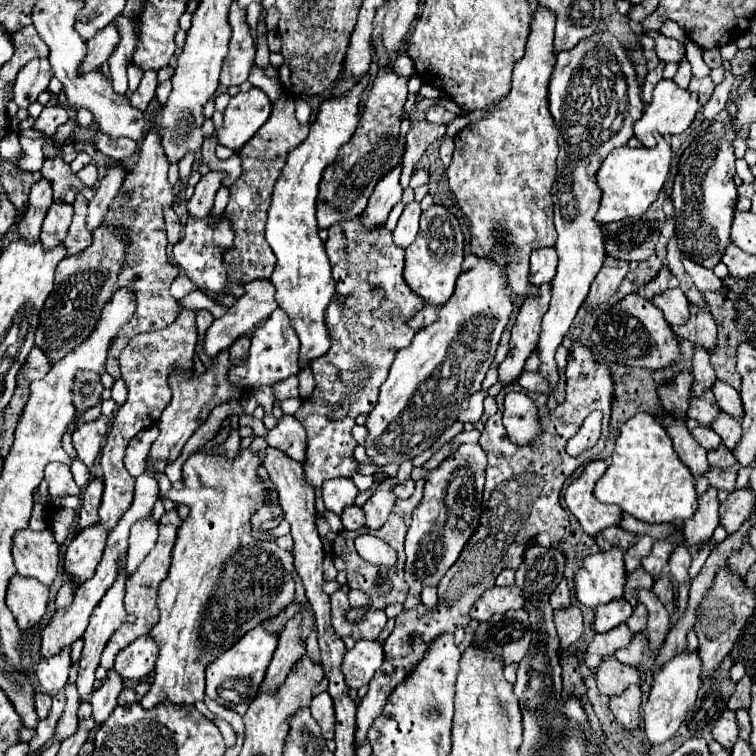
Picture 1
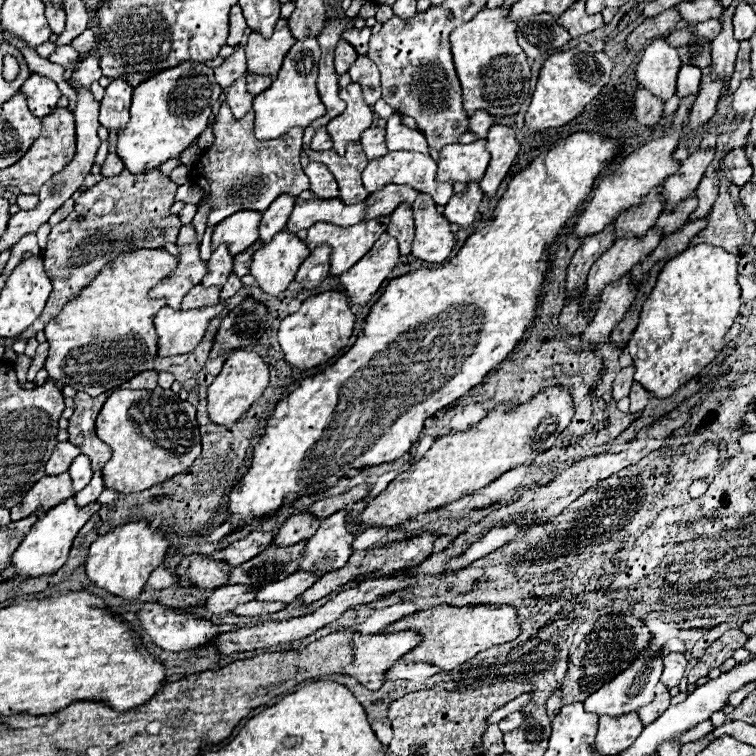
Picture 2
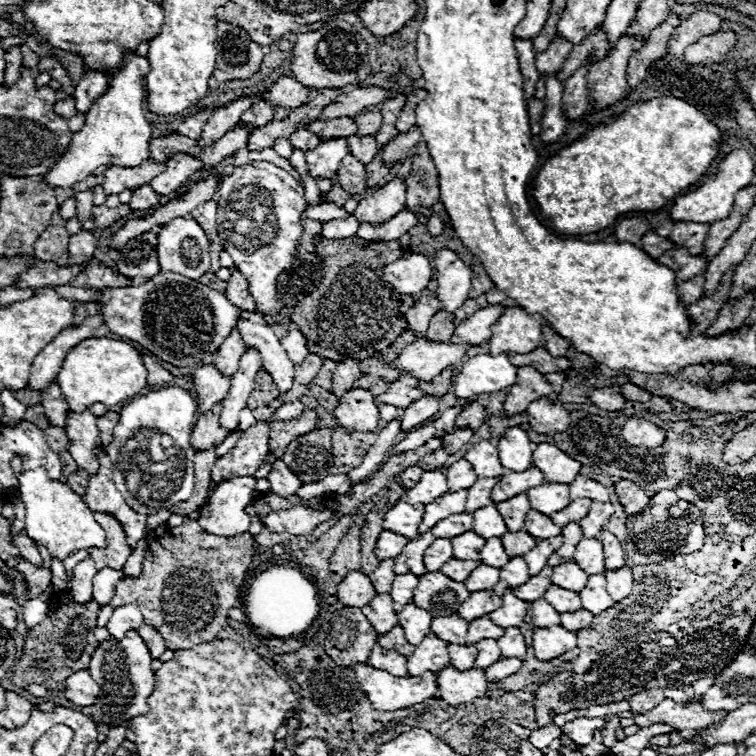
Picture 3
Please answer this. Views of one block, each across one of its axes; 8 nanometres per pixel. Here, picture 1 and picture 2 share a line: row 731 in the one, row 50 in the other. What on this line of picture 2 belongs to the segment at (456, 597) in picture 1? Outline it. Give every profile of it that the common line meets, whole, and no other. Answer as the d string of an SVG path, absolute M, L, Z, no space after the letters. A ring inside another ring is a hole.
M348 28L342 38L346 42L350 42L358 54L366 54L368 52L368 40L370 40L370 28L362 28L362 30L356 30L356 28Z

